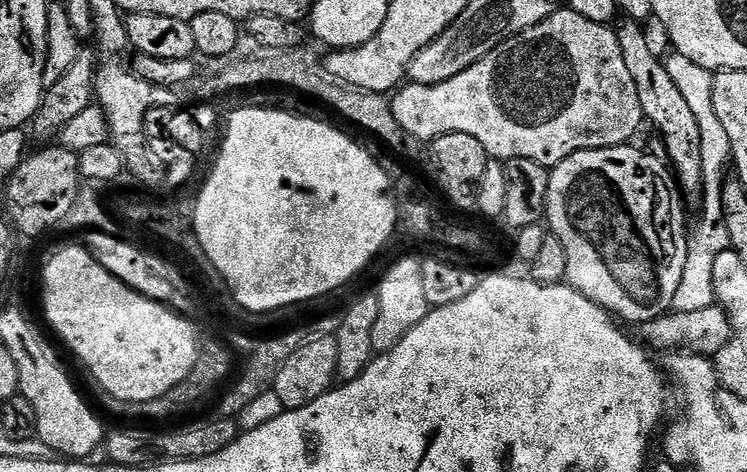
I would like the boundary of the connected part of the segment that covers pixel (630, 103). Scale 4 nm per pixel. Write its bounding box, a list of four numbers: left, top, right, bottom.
[390,7,645,166]

